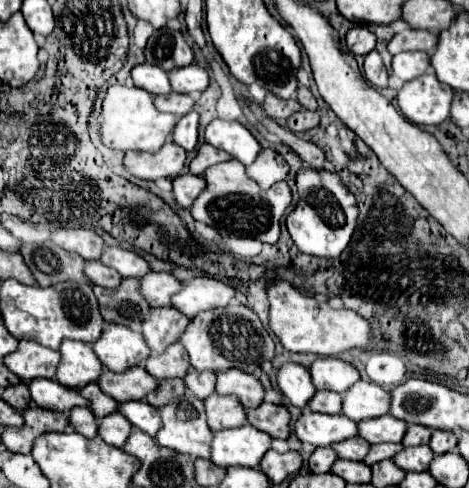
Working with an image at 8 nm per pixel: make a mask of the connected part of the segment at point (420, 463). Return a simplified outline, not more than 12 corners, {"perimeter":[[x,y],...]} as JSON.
{"perimeter":[[428,444],[402,448],[394,464],[424,472],[434,458]]}

